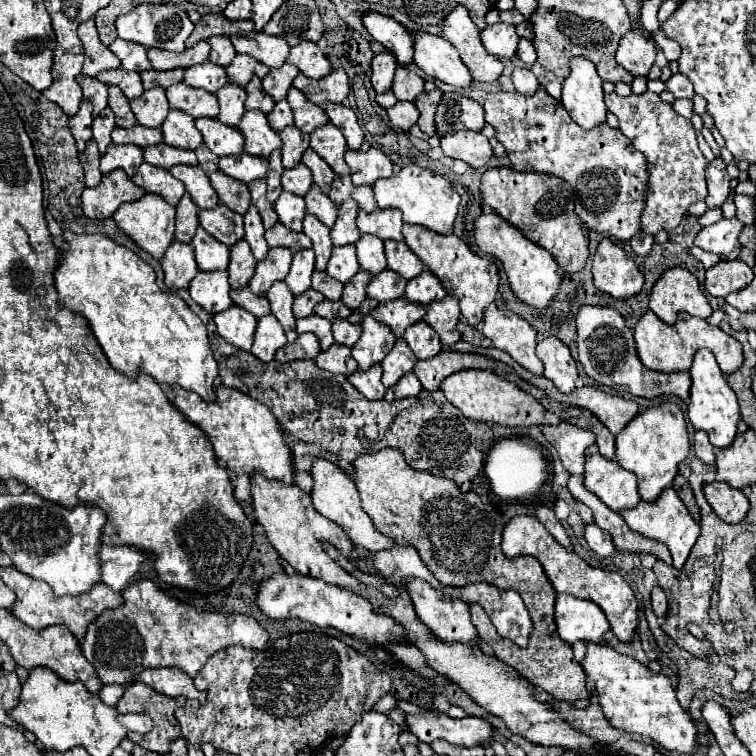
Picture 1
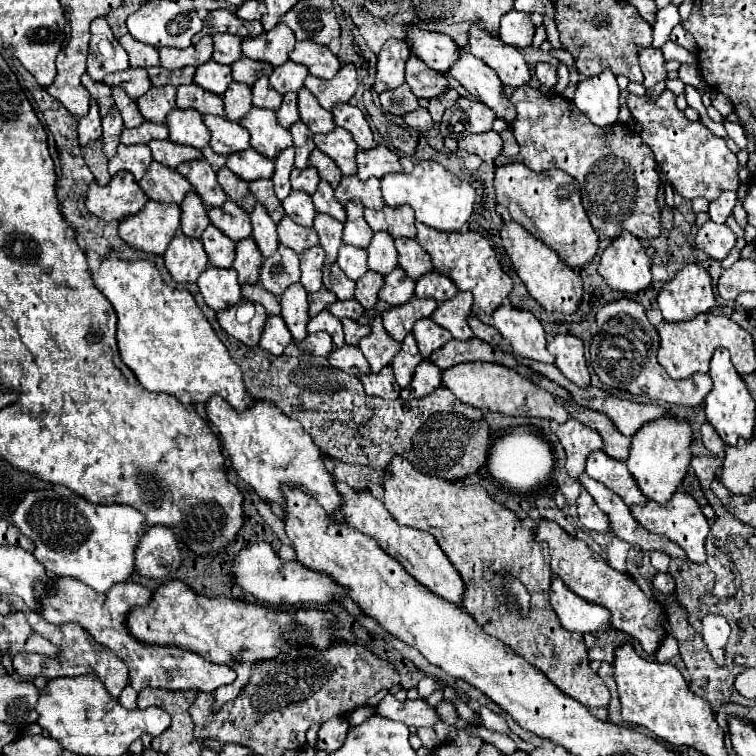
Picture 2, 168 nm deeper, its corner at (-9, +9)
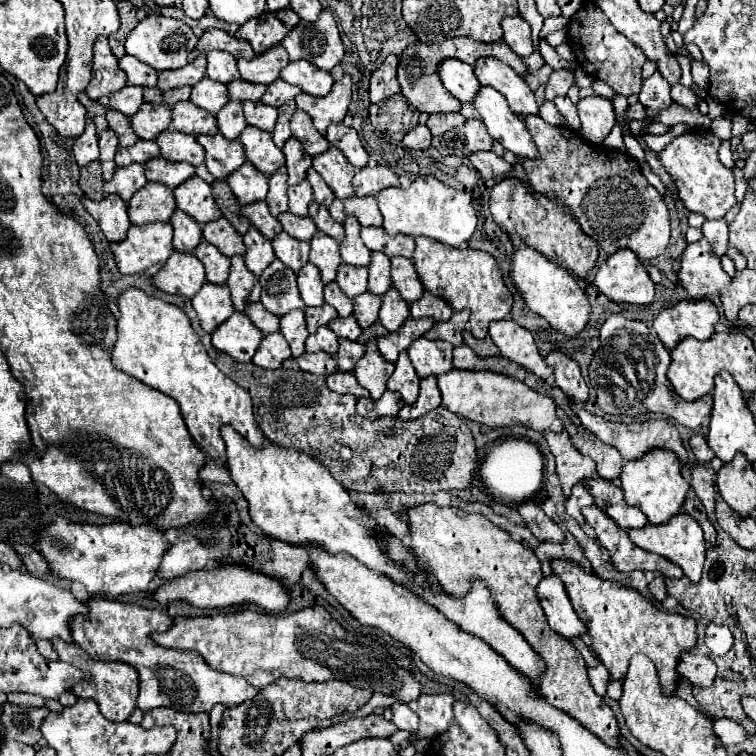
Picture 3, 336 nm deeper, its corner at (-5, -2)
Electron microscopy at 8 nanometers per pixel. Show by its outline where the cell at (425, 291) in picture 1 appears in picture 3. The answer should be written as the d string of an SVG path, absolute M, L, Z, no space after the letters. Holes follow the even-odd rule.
M425 292L417 302L411 304L411 316L413 318L423 318L429 316L433 320L449 320L453 314L453 308L439 296L433 296Z

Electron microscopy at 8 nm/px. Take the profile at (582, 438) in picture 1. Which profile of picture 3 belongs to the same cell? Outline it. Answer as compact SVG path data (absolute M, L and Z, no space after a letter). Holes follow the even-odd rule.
M565 430L559 432L559 434L547 432L545 440L549 444L549 450L555 456L555 462L557 462L557 476L561 480L563 494L565 494L565 498L569 498L571 490L573 490L573 486L577 482L593 476L595 460L585 456L585 454L581 454L575 448L571 436Z

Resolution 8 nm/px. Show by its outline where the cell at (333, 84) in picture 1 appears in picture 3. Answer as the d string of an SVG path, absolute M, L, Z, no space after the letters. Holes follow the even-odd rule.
M345 74L339 82L333 84L333 90L327 96L311 96L311 94L297 94L295 96L297 108L305 110L311 118L315 128L325 134L325 128L331 122L341 122L347 114L351 104L351 78Z

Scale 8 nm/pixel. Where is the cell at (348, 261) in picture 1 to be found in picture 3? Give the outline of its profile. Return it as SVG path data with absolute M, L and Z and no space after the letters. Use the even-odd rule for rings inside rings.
M341 264L337 270L337 284L349 298L359 296L367 290L367 268Z

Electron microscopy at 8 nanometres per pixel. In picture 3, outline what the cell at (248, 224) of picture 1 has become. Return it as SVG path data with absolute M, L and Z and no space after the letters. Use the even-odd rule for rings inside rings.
M251 226L247 230L247 234L243 236L243 242L247 246L247 252L243 256L245 264L255 276L259 276L267 268L267 264L271 264L275 260L275 252L271 248L271 240L265 238L257 228Z

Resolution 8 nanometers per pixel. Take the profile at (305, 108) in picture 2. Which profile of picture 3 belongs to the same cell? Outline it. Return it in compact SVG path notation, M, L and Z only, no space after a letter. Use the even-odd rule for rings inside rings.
M295 110L293 118L291 118L291 132L293 136L303 144L305 152L315 156L315 154L321 154L329 148L329 142L327 138L313 126L313 120L309 114L305 114L303 110Z

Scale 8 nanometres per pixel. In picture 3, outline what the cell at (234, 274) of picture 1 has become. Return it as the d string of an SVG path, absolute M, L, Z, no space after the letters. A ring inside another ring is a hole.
M233 256L231 258L231 272L229 272L227 286L231 290L231 300L233 300L233 306L235 306L237 312L243 312L247 302L259 300L259 294L261 294L259 280L245 266L243 256Z

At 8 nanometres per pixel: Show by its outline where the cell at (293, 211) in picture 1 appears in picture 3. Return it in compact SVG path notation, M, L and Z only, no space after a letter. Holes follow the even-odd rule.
M283 212L283 214L279 216L279 222L281 222L283 230L285 230L289 236L297 238L297 240L309 242L309 240L313 238L313 234L317 232L317 228L315 228L315 224L313 224L313 220L311 220L309 216L301 218L301 216L295 216L295 214L291 214L291 212Z

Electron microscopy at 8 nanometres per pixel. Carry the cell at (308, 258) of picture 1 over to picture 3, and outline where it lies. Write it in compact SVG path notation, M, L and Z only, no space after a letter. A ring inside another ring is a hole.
M305 264L297 272L297 284L305 306L321 306L323 304L323 282L313 264Z

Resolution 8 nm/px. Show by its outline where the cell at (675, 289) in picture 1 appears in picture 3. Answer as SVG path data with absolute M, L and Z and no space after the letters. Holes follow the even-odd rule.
M681 300L657 314L653 330L665 348L671 350L685 336L707 340L713 334L713 326L717 322L719 312L711 300Z

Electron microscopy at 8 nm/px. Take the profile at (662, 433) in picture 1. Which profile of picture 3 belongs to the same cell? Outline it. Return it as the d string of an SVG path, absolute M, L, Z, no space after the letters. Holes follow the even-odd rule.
M655 448L645 452L639 460L629 460L621 472L621 488L625 492L625 502L641 508L641 512L649 518L651 524L663 524L669 516L681 510L685 494L689 490L689 482L679 472L679 460L673 452Z

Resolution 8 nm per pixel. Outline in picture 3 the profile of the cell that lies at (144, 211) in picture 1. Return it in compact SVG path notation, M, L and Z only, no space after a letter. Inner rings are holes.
M169 222L131 226L127 238L111 242L115 262L123 274L153 276L173 252L173 228Z

